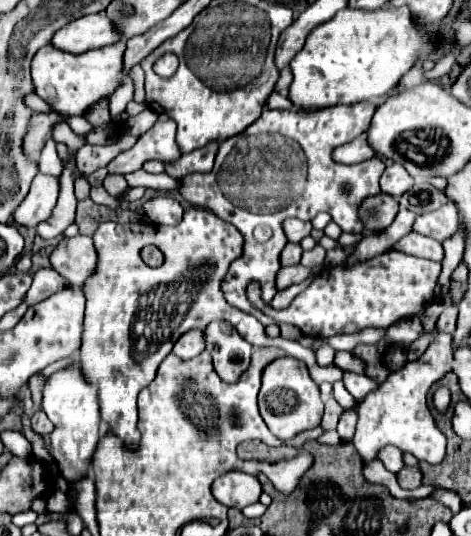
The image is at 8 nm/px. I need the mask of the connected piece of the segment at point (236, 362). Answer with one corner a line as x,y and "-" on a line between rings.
212,323
206,327
206,349
214,359
218,377
226,383
236,383
250,367
252,345
228,323

